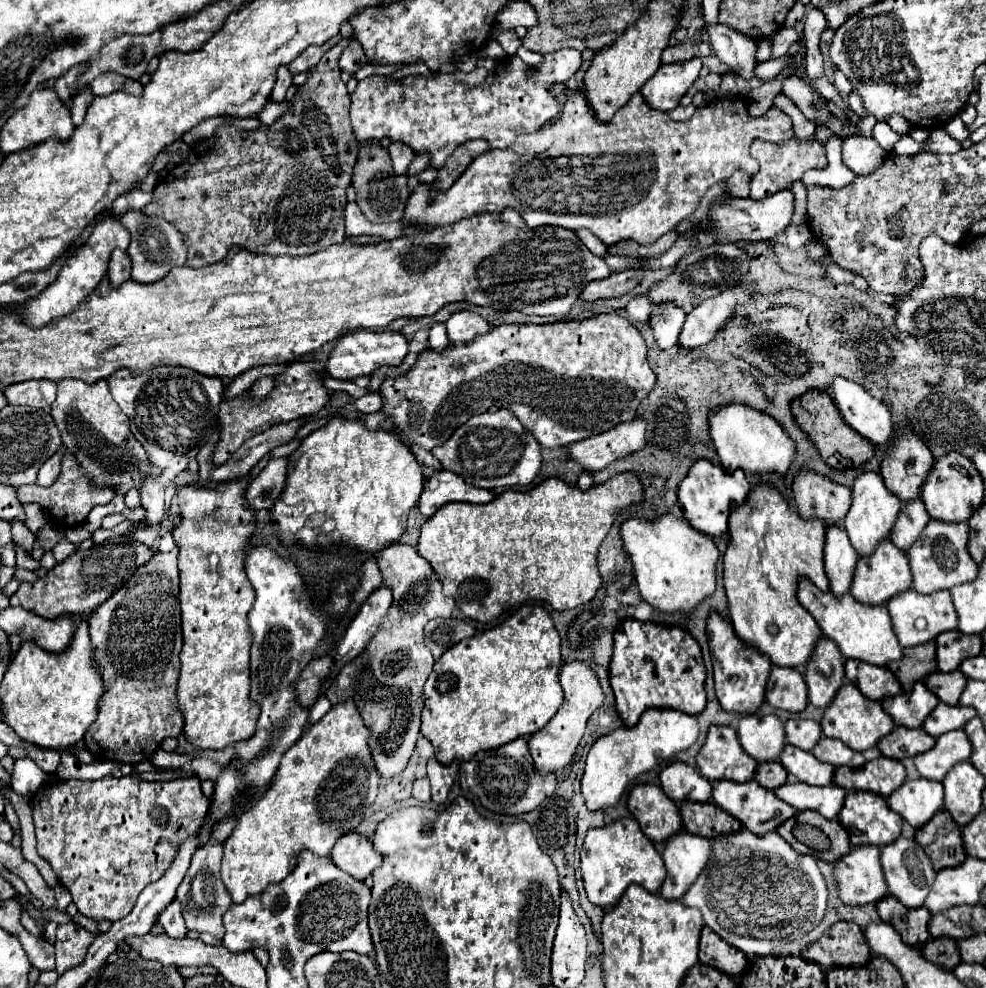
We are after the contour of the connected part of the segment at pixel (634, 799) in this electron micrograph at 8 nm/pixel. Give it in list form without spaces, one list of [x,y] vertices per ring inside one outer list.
[[[658,785],[634,787],[628,797],[628,809],[638,819],[644,835],[654,843],[662,843],[682,831],[682,817],[676,803]]]

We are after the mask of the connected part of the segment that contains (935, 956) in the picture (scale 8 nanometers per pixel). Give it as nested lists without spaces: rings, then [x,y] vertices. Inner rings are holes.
[[[948,937],[926,941],[926,945],[922,945],[922,955],[946,971],[954,971],[960,965],[958,943]]]

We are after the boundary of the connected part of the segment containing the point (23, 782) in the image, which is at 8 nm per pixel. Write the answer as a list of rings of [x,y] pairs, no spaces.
[[[16,759],[14,771],[12,771],[12,789],[18,795],[30,795],[34,793],[46,779],[46,773],[30,759]]]

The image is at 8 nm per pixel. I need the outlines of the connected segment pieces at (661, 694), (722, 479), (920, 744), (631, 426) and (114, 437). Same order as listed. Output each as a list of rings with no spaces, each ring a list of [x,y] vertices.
[[[626,619],[614,633],[614,655],[610,661],[610,681],[616,695],[616,711],[626,727],[634,727],[648,709],[676,709],[700,715],[706,707],[706,669],[700,645],[678,627],[662,627]]]
[[[700,459],[692,465],[688,475],[680,483],[678,507],[682,509],[686,521],[690,523],[692,529],[716,539],[716,537],[728,535],[726,523],[728,523],[728,517],[730,517],[730,509],[732,509],[732,505],[746,503],[748,493],[750,493],[750,485],[748,485],[748,479],[742,471],[728,475],[722,467],[716,467],[710,461]]]
[[[896,727],[890,735],[882,737],[878,741],[878,749],[884,757],[890,759],[906,759],[916,757],[920,753],[926,753],[936,745],[936,739],[930,737],[922,727],[920,729],[908,729],[908,727]]]
[[[632,419],[630,423],[616,425],[614,429],[594,435],[586,441],[578,441],[578,445],[570,445],[570,457],[582,465],[584,471],[602,471],[608,465],[624,459],[646,445],[646,421]]]
[[[78,379],[60,381],[50,415],[60,429],[64,447],[70,449],[70,453],[78,459],[82,471],[92,477],[92,483],[112,485],[118,491],[126,493],[132,487],[138,489],[140,479],[150,473],[146,453],[142,453],[142,445],[138,445],[138,441],[134,439],[128,417],[112,401],[108,383],[104,379],[92,385]]]

